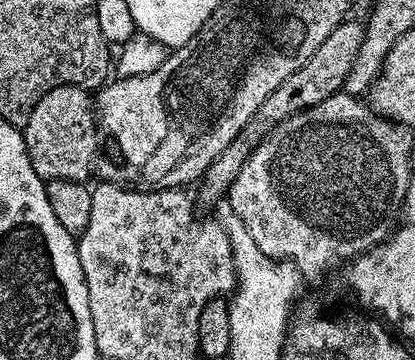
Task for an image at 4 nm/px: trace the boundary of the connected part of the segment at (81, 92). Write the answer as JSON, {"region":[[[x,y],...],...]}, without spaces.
{"region":[[[75,85],[49,87],[38,105],[34,105],[22,134],[30,165],[34,165],[34,173],[38,173],[40,179],[79,183],[91,180],[101,136],[98,134],[98,115],[94,110],[94,99],[88,95],[91,94],[85,88]]]}

